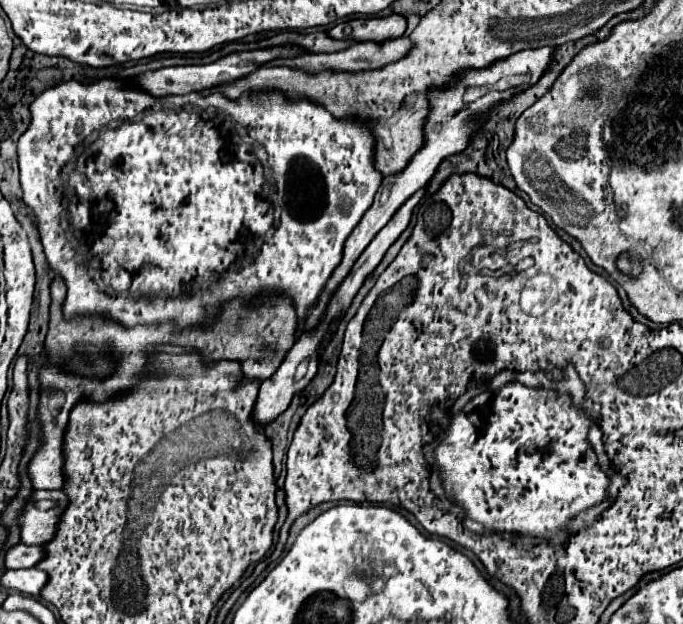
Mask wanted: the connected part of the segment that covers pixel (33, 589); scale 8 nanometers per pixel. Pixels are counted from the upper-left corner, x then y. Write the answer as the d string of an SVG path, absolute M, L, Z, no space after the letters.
M10 569L2 575L2 585L12 591L20 591L24 595L38 597L44 585L48 583L48 573L40 569Z

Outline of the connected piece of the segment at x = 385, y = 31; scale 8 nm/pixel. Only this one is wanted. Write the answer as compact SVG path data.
M382 17L382 19L372 19L372 21L360 21L360 19L350 19L342 21L334 27L330 27L328 37L332 39L352 39L352 41L374 41L374 43L384 43L388 39L398 39L404 33L404 17Z

